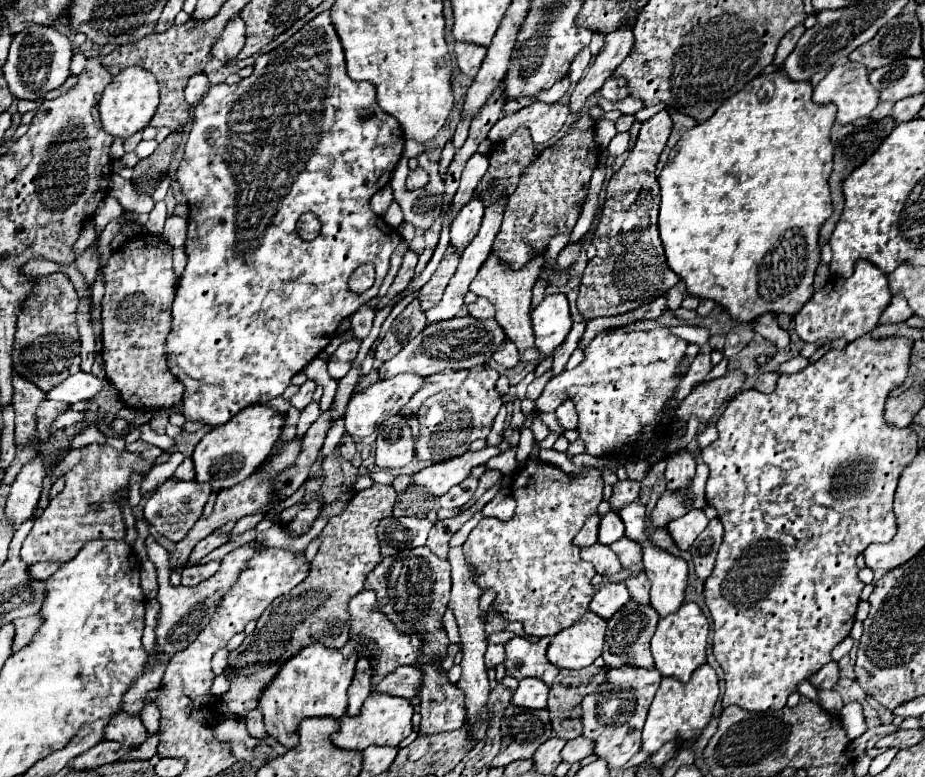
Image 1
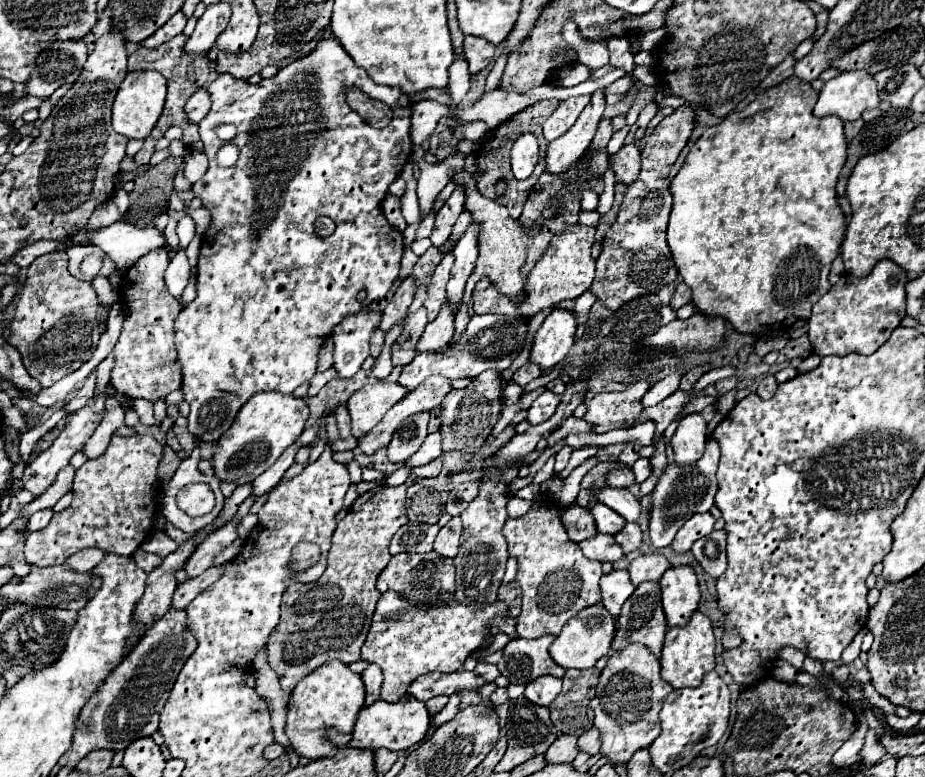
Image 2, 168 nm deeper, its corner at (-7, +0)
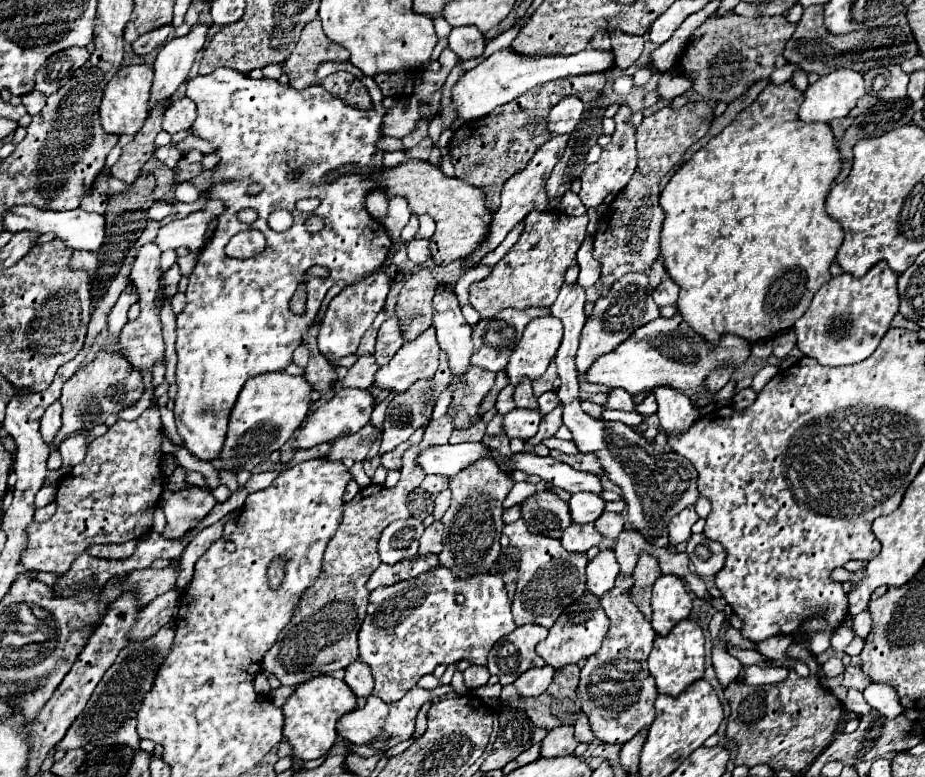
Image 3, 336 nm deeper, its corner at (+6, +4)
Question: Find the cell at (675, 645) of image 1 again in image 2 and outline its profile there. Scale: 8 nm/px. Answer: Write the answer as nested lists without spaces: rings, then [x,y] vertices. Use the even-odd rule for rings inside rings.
[[[696,612],[688,626],[684,628],[670,628],[666,632],[664,648],[662,648],[662,678],[672,686],[672,688],[696,688],[702,682],[702,676],[716,666],[716,654],[714,654],[714,634],[712,634],[712,622],[708,616],[702,612]]]

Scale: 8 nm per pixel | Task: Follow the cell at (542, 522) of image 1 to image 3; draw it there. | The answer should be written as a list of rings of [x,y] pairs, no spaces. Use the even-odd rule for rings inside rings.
[[[523,518],[513,524],[503,526],[503,534],[511,540],[511,546],[519,548],[521,562],[519,562],[519,578],[517,578],[517,592],[513,600],[513,620],[517,626],[523,624],[539,624],[551,628],[557,616],[571,606],[579,596],[585,594],[585,566],[587,556],[579,552],[567,552],[559,540],[533,534],[527,530]]]

